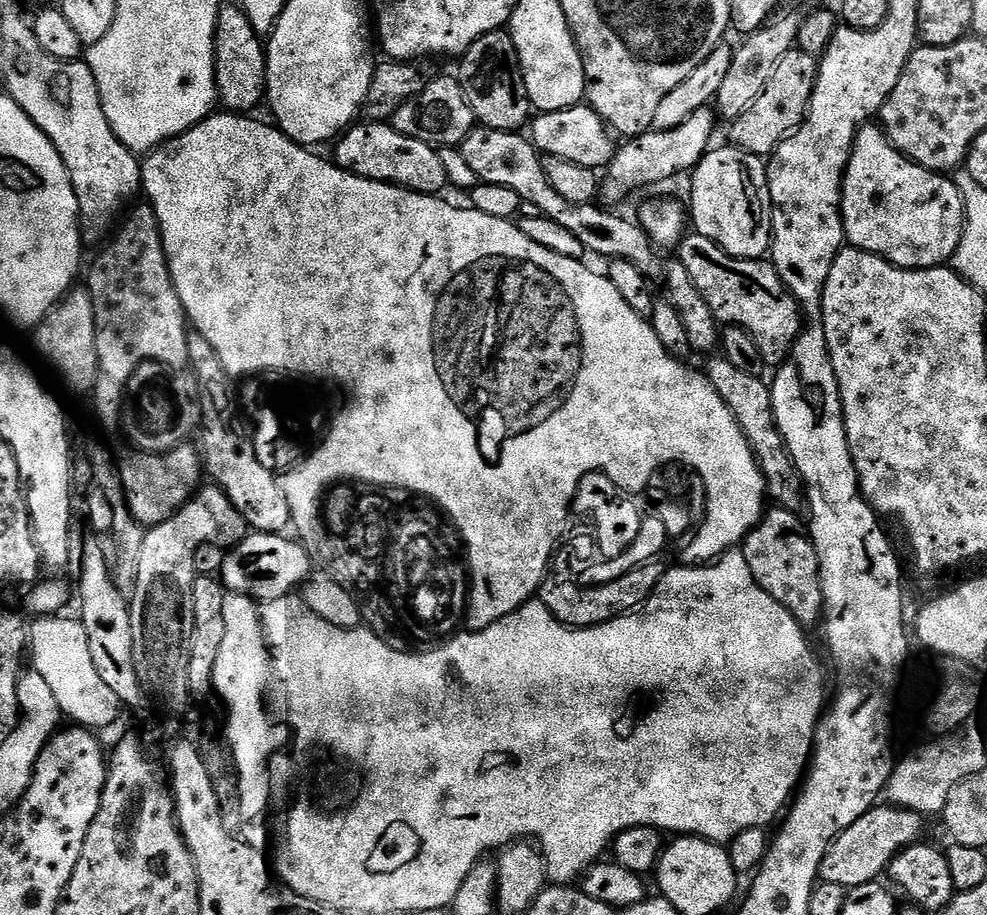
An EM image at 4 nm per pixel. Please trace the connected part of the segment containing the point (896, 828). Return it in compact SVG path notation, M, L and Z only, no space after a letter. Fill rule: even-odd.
M877 806L872 808L858 822L854 822L830 846L826 858L820 867L823 883L842 886L851 890L871 884L881 879L880 875L887 873L892 866L892 860L903 848L921 843L924 832L925 817L909 808L895 806Z

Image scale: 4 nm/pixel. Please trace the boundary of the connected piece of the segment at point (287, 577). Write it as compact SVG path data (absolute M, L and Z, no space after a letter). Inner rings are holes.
M252 532L244 537L239 544L235 545L225 555L224 565L219 572L219 579L222 581L225 589L229 593L238 596L250 596L255 601L277 601L293 595L292 592L301 587L309 579L310 573L313 571L313 557L307 548L299 539L287 540L287 535L278 532Z

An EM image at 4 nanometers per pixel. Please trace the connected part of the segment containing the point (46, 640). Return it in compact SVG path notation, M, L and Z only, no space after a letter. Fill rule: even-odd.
M67 616L56 617L37 617L29 625L29 643L28 652L30 660L32 656L32 668L38 674L41 674L42 678L49 683L50 690L54 693L54 698L58 701L58 706L61 713L73 723L86 727L90 730L101 730L110 725L114 716L120 711L120 703L117 696L112 690L106 687L105 682L98 675L98 670L94 669L94 662L90 655L90 646L87 645L87 635L85 627L79 622L79 620L72 618L72 620L66 618Z

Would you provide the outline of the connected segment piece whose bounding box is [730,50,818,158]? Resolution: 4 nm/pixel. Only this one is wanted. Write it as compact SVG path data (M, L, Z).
M793 50L778 62L778 70L774 70L774 78L766 82L766 90L758 94L758 99L746 114L742 114L737 120L731 121L733 145L739 146L750 154L761 158L771 157L778 145L799 130L812 106L812 95L816 85L816 73L818 60L799 50Z

